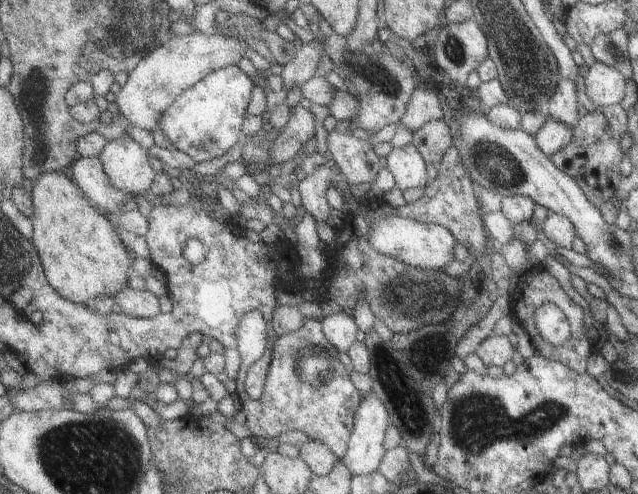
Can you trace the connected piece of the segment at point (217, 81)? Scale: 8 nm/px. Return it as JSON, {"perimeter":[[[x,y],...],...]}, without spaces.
{"perimeter":[[[237,64],[210,73],[174,101],[164,113],[160,127],[177,149],[199,162],[213,161],[231,148],[237,150],[245,139],[241,131],[257,87],[253,79]]]}

